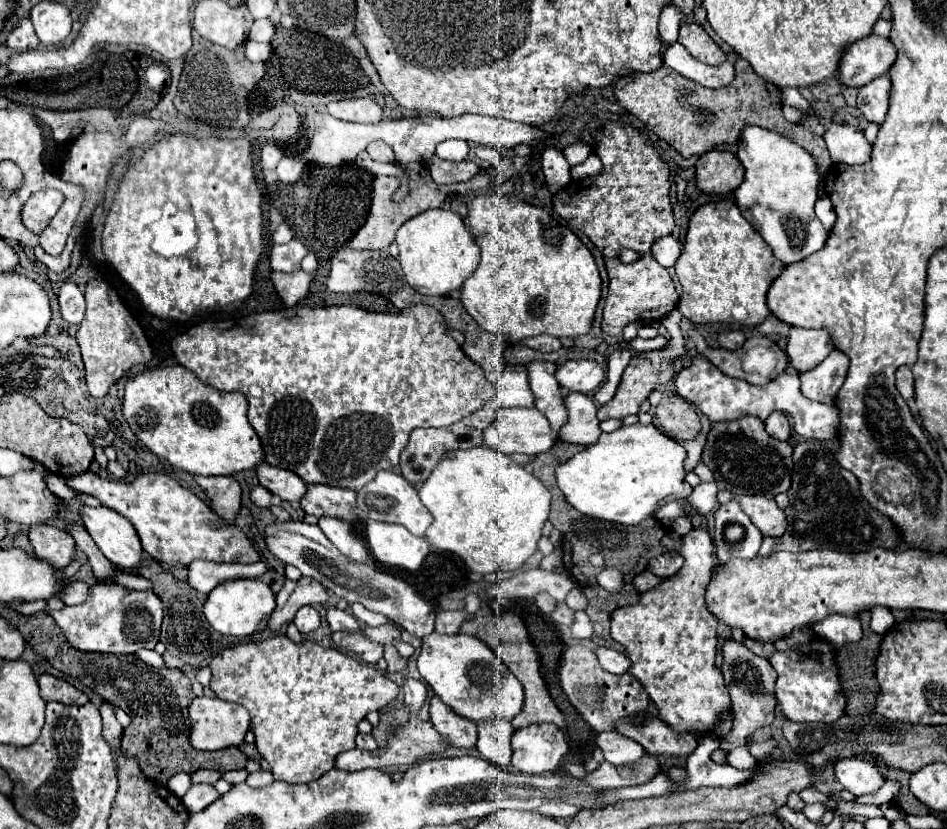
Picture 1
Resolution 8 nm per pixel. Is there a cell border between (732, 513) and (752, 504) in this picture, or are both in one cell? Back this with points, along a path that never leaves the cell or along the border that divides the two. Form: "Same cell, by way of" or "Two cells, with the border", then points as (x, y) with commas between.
Two cells, with the border (738, 498), (743, 511), (750, 517), (753, 525), (764, 536)

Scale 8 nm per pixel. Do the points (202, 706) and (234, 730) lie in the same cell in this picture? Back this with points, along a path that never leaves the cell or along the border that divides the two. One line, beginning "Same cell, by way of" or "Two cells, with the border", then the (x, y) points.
Same cell, by way of (219, 718)

